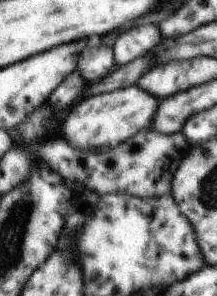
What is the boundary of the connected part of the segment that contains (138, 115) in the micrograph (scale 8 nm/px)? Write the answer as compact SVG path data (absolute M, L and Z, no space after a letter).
M137 85L125 87L115 92L107 94L99 93L84 96L81 102L69 109L65 120L63 120L63 138L75 150L85 150L87 148L115 148L121 142L129 140L137 132L149 128L151 118L155 114L159 101L155 100L146 90Z

